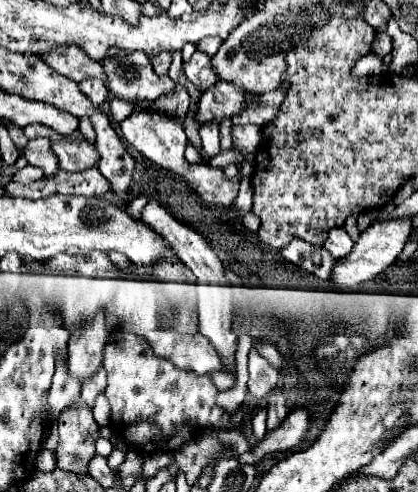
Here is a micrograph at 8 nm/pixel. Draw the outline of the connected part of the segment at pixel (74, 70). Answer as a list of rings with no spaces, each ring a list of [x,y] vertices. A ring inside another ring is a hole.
[[[67,47],[67,51],[51,51],[51,55],[37,55],[43,57],[49,67],[53,67],[59,75],[65,75],[73,81],[83,81],[87,77],[97,77],[105,81],[103,67],[93,59],[87,59],[79,47]]]

